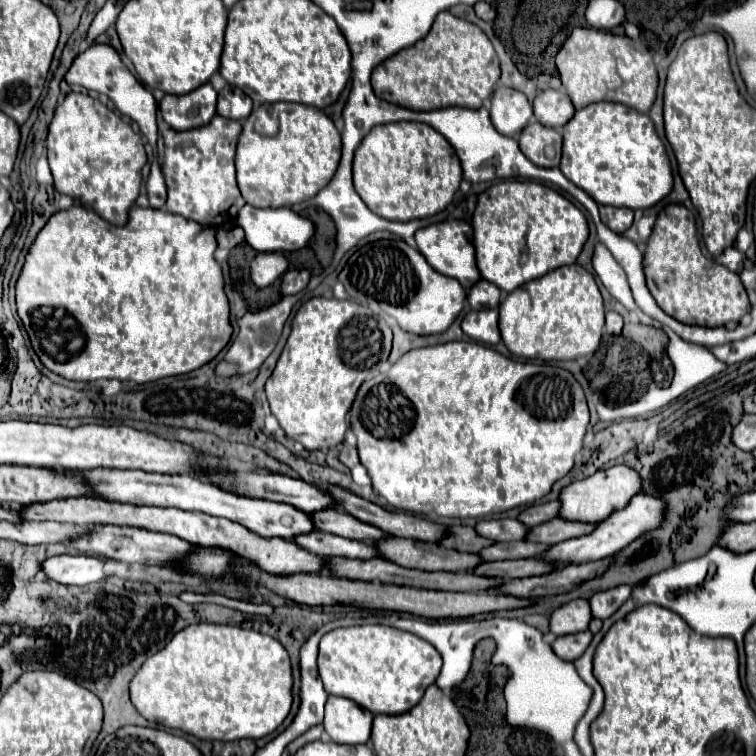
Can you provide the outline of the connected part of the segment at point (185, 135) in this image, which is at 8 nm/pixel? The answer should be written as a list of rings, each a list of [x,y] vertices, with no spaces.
[[[216,114],[208,126],[192,128],[186,132],[168,128],[162,132],[162,174],[168,190],[168,198],[164,204],[166,212],[184,216],[204,226],[222,226],[236,218],[236,212],[244,206],[234,176],[234,150],[240,130],[242,124],[238,120],[228,120]]]

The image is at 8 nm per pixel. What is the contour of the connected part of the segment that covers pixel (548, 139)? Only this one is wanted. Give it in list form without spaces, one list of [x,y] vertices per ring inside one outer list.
[[[530,122],[520,132],[518,144],[520,144],[520,150],[524,150],[524,156],[538,166],[554,168],[560,164],[562,136],[554,128],[542,126],[538,122]]]

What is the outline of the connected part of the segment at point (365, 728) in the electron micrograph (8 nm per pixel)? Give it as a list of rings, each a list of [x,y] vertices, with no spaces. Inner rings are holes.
[[[328,696],[324,730],[336,744],[364,744],[370,740],[374,714],[356,702],[340,696]]]

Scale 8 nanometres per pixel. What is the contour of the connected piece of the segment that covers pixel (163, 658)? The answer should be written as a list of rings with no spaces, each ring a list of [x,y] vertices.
[[[200,622],[176,632],[164,650],[156,652],[140,666],[130,680],[130,700],[146,720],[202,740],[258,740],[274,732],[288,716],[292,706],[290,688],[290,658],[278,640],[238,626]]]

